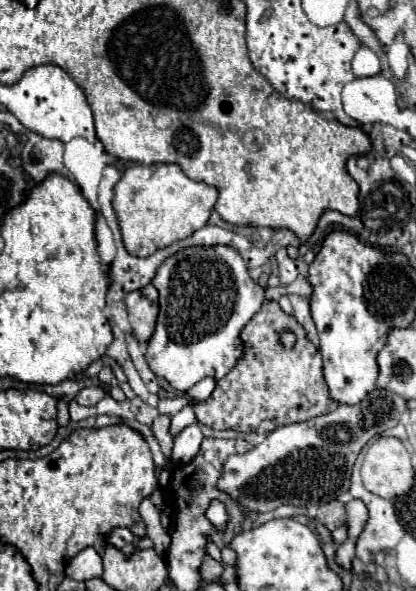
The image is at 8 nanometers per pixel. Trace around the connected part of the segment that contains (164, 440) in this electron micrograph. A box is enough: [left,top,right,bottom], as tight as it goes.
[152,416,172,456]

